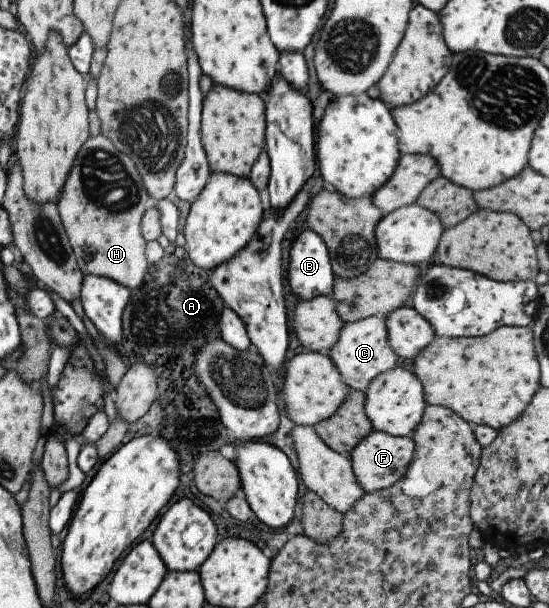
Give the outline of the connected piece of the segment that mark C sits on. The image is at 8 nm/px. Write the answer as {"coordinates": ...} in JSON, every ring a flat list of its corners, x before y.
{"coordinates":[[379,316,346,322,340,328,337,340,326,353,350,389,364,392,373,377,399,364,400,359,392,351,386,336,385,318]]}

